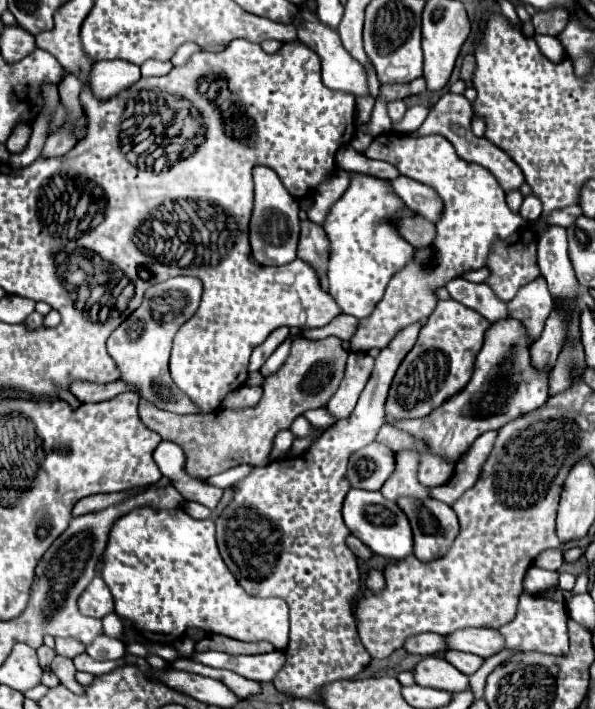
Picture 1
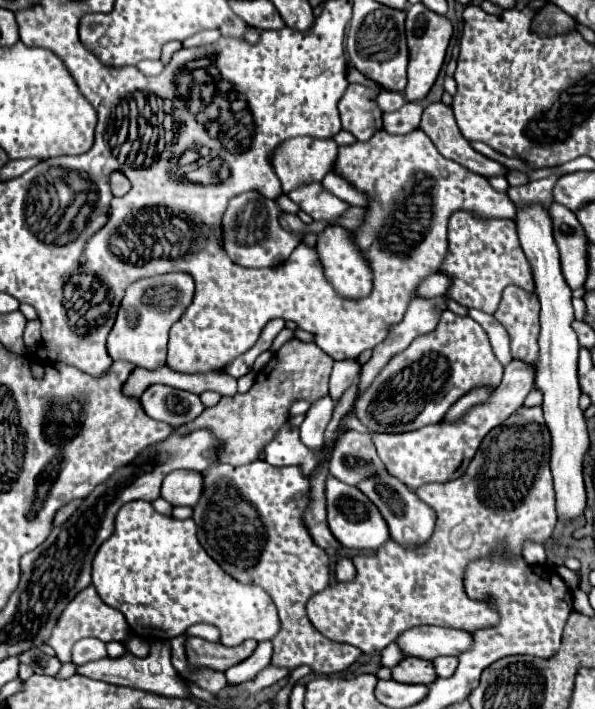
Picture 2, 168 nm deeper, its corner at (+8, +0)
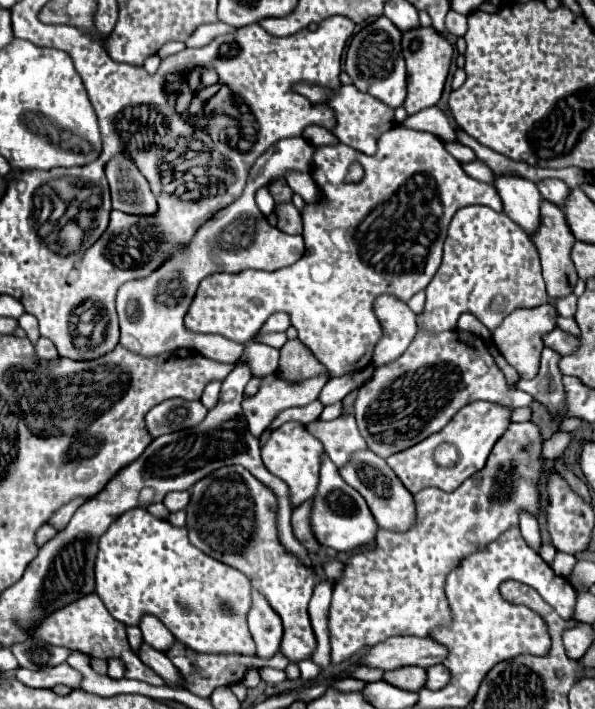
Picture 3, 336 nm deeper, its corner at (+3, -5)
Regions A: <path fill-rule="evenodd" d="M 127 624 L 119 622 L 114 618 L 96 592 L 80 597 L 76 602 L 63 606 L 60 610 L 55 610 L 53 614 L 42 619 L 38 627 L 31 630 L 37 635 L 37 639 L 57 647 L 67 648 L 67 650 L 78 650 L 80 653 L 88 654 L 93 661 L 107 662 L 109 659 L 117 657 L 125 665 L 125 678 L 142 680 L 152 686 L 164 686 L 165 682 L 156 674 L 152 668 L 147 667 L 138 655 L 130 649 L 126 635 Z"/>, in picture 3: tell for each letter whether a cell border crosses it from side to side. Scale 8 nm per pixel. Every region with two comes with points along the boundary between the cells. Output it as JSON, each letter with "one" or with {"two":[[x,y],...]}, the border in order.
{"A":"one"}

